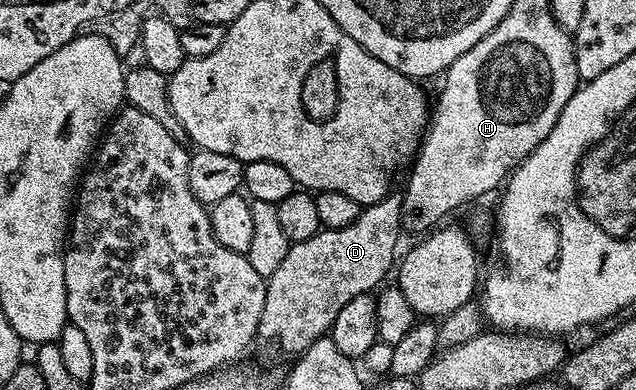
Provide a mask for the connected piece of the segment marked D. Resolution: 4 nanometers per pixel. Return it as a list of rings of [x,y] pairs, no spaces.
[[[395,189],[379,203],[364,206],[359,218],[347,227],[322,228],[320,232],[311,235],[311,239],[292,242],[282,265],[265,282],[263,315],[259,319],[256,340],[265,345],[277,345],[278,351],[291,359],[300,355],[307,347],[311,347],[315,339],[326,336],[344,304],[351,302],[356,295],[376,290],[383,283],[381,281],[385,275],[392,272],[397,259],[395,251],[403,228],[404,194]]]

